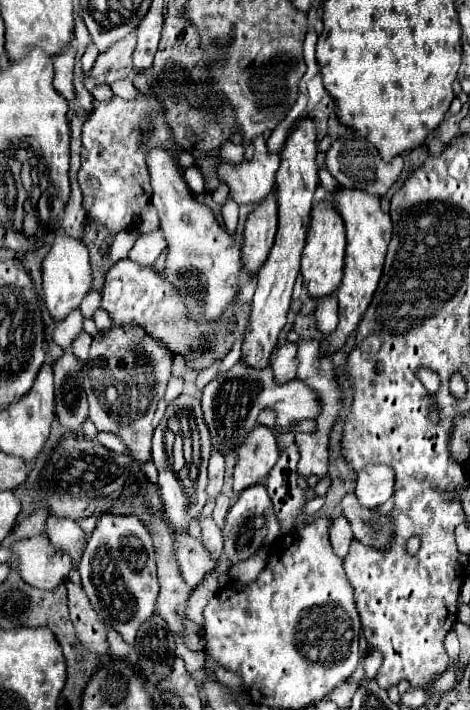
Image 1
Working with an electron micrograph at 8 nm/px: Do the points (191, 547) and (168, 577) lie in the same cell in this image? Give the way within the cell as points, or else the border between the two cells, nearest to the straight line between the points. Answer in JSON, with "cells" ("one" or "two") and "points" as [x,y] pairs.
{"cells":"two","points":[[169,528],[169,534],[173,545],[173,556],[176,560],[176,565],[178,567],[180,577],[183,579],[183,582],[186,582],[192,589]]}

